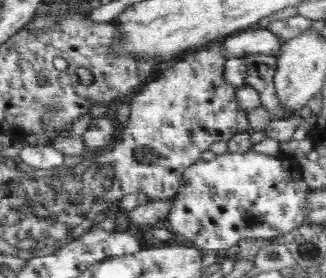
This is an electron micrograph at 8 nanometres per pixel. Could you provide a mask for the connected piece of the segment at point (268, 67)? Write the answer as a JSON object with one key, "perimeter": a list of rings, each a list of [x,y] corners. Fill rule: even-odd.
{"perimeter":[[[247,54],[244,61],[248,65],[248,84],[252,91],[261,95],[261,105],[276,120],[288,120],[296,112],[290,111],[278,97],[274,76],[277,70],[277,58],[269,54]]]}

